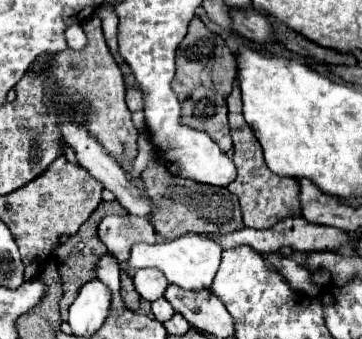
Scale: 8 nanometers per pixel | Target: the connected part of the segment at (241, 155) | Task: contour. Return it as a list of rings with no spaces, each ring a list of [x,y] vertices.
[[[234,87],[228,97],[228,119],[230,119],[230,131],[232,131],[233,161],[237,169],[236,179],[228,185],[228,191],[238,195],[238,199],[240,199],[244,225],[254,227],[254,229],[268,229],[274,223],[278,223],[280,219],[298,215],[300,183],[294,177],[278,177],[268,169],[262,149],[260,149],[260,143],[254,137],[250,125],[242,117],[242,101],[240,101],[238,87]]]

